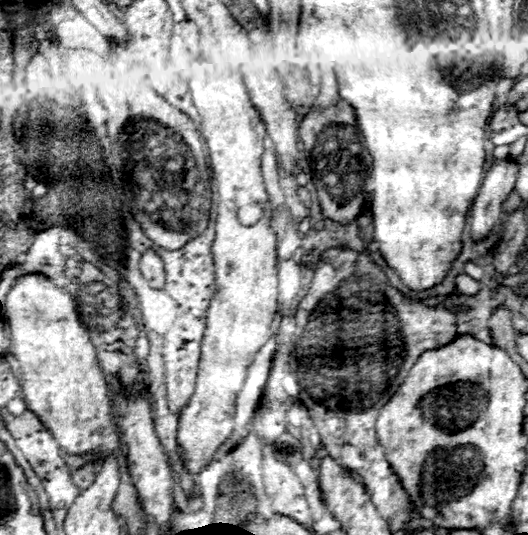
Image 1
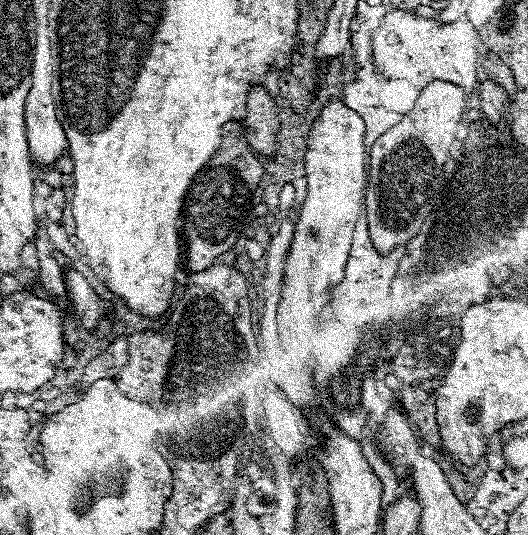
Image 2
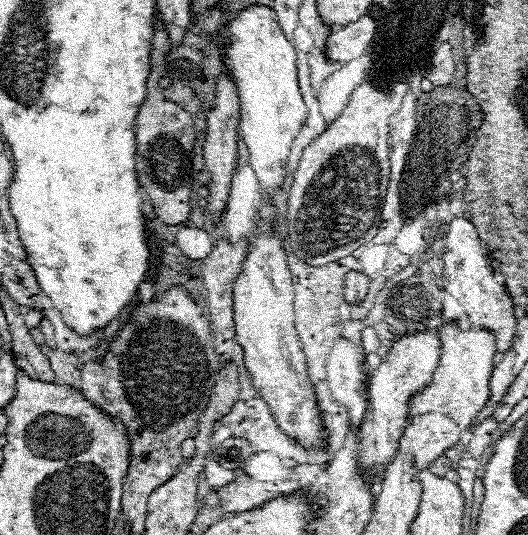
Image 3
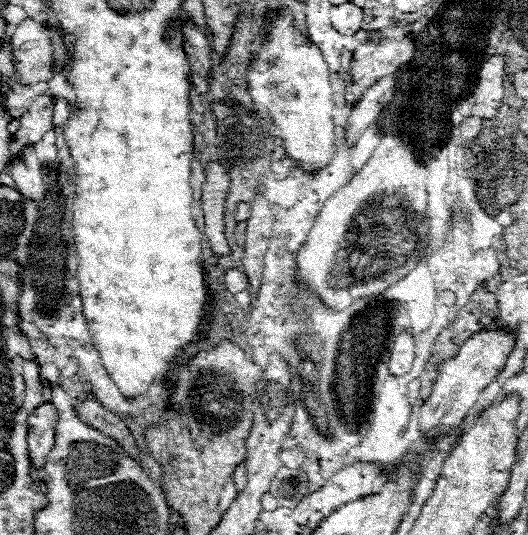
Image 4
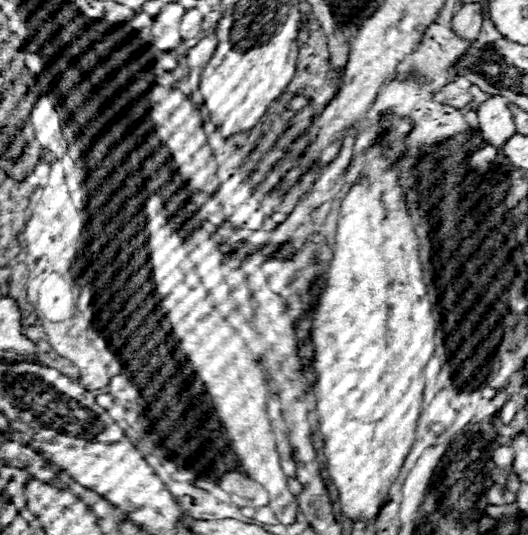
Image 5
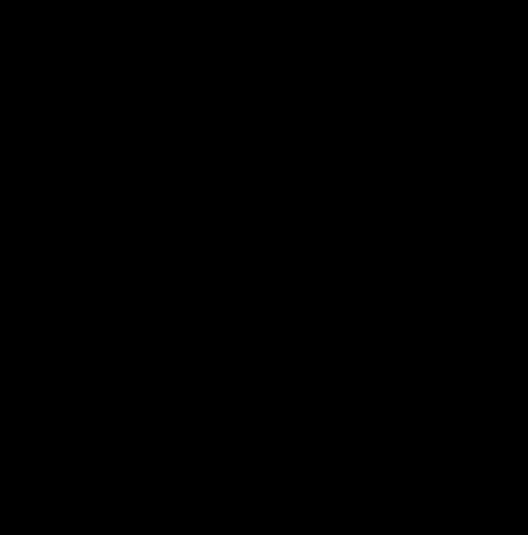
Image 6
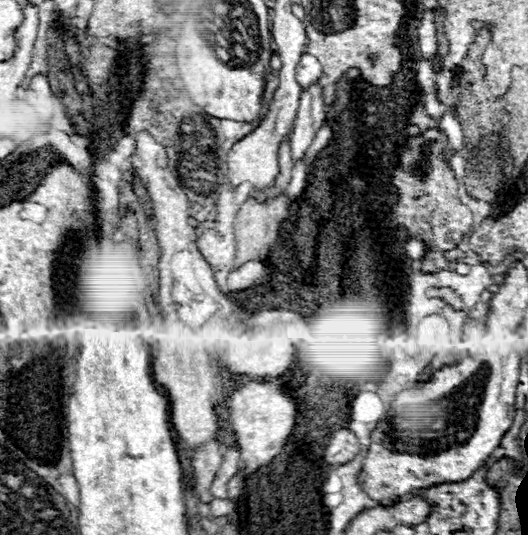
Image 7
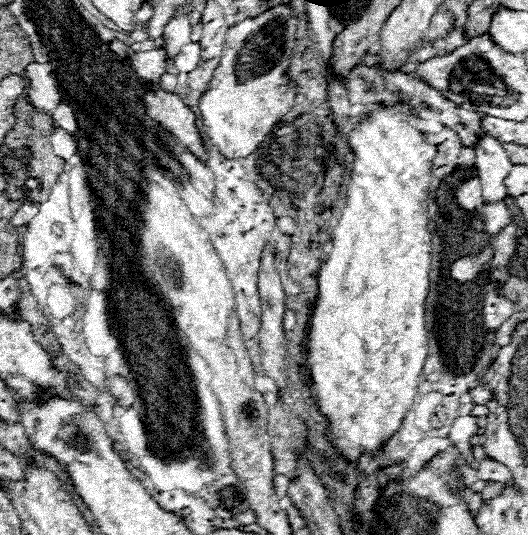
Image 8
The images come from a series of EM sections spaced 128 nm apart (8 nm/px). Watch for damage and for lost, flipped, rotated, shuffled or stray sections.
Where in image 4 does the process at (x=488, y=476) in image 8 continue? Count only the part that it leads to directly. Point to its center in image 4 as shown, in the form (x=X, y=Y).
(x=42, y=421)

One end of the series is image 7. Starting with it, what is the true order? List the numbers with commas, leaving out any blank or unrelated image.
7, 5, 8, 4, 3, 1, 2

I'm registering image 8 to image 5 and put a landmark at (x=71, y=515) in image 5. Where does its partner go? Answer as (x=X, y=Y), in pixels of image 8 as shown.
(x=66, y=534)

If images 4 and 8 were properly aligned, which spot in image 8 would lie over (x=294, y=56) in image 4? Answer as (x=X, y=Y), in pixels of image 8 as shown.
(x=237, y=86)

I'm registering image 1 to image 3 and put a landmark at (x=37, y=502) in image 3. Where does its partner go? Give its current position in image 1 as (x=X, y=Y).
(x=487, y=460)

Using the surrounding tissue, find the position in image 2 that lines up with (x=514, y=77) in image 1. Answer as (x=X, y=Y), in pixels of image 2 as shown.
(x=48, y=123)

